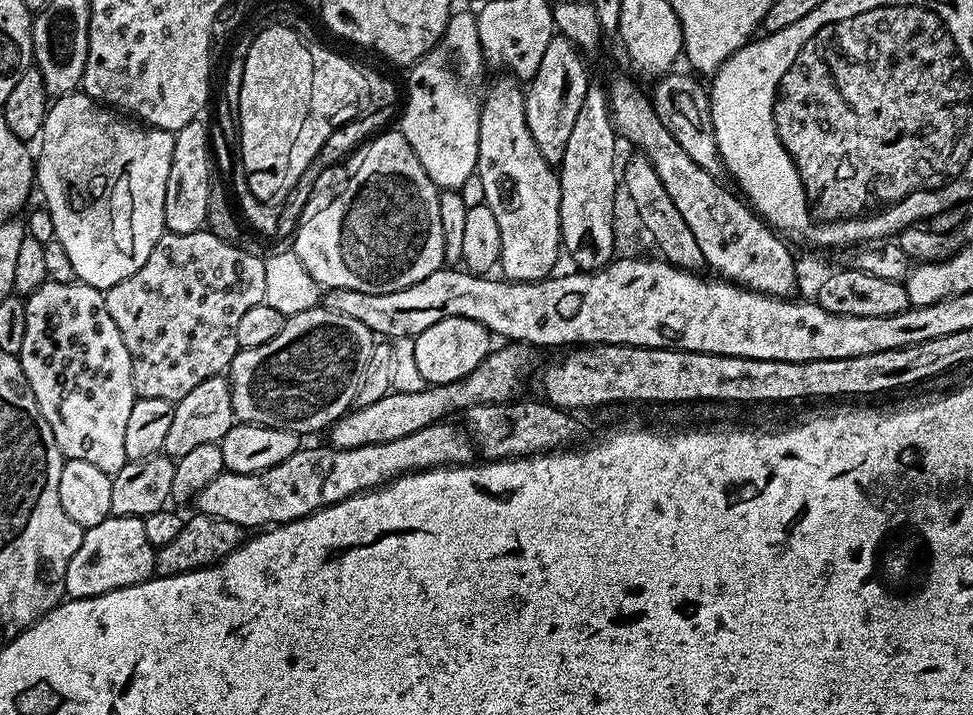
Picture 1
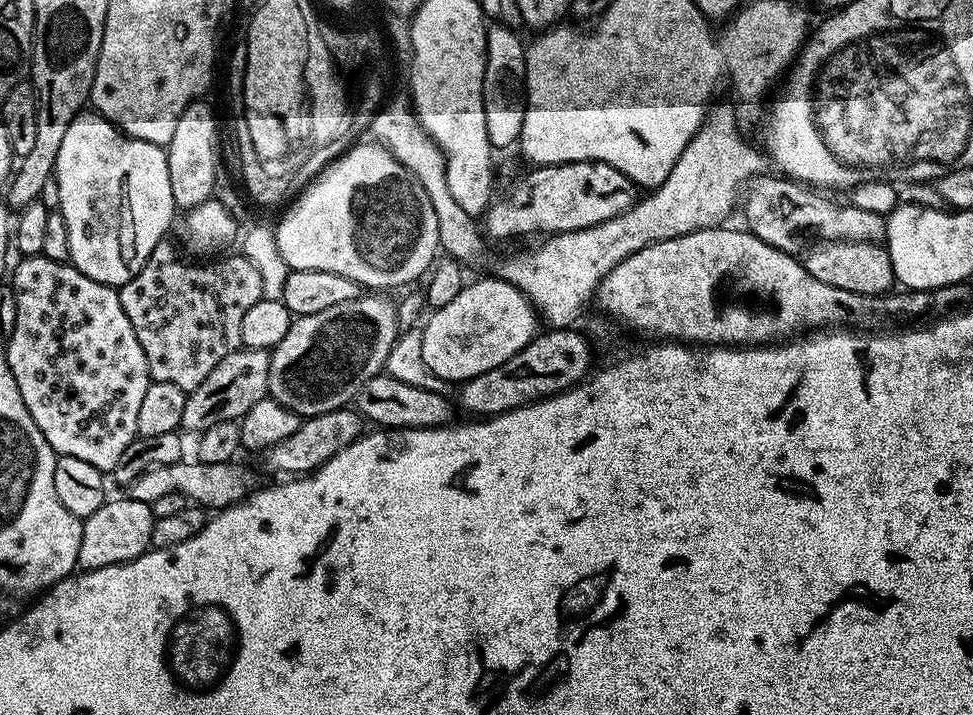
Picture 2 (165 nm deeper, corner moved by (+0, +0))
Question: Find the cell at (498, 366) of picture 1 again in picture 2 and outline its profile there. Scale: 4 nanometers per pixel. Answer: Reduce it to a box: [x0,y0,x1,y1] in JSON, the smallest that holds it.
[263,406,366,478]

